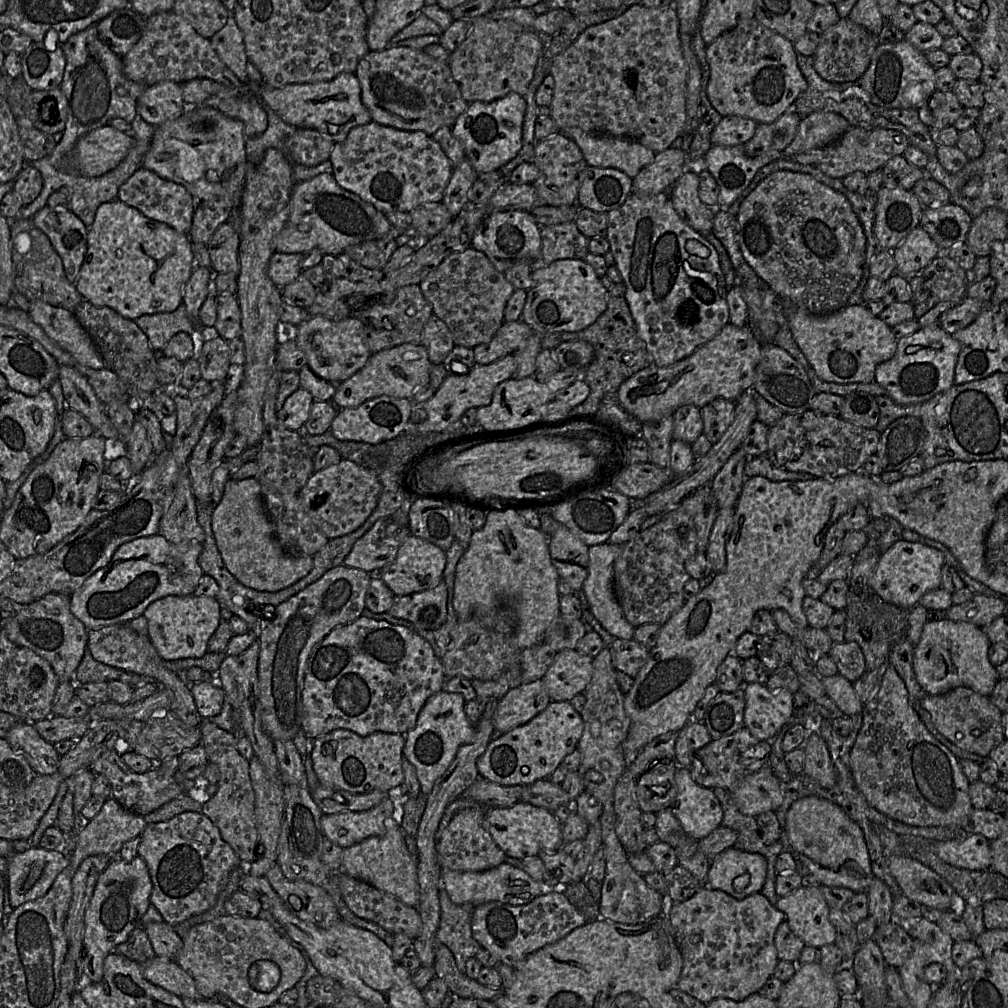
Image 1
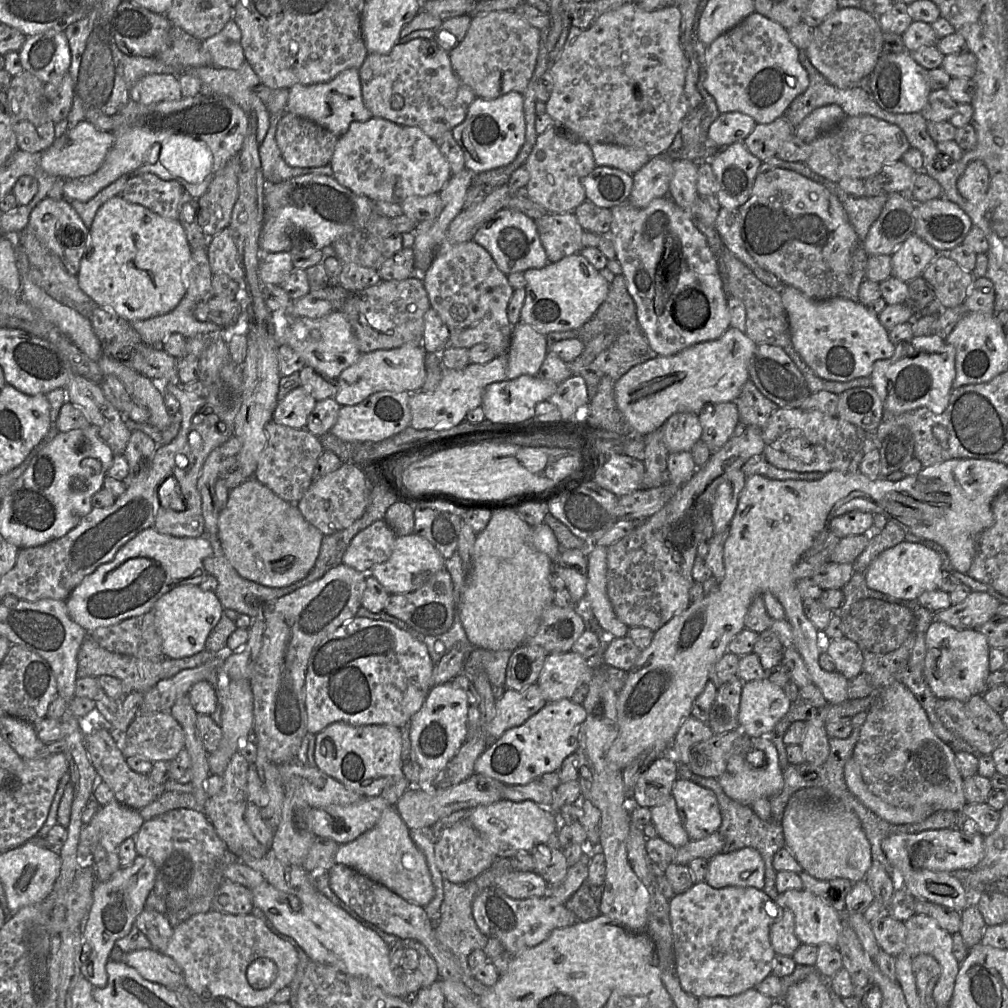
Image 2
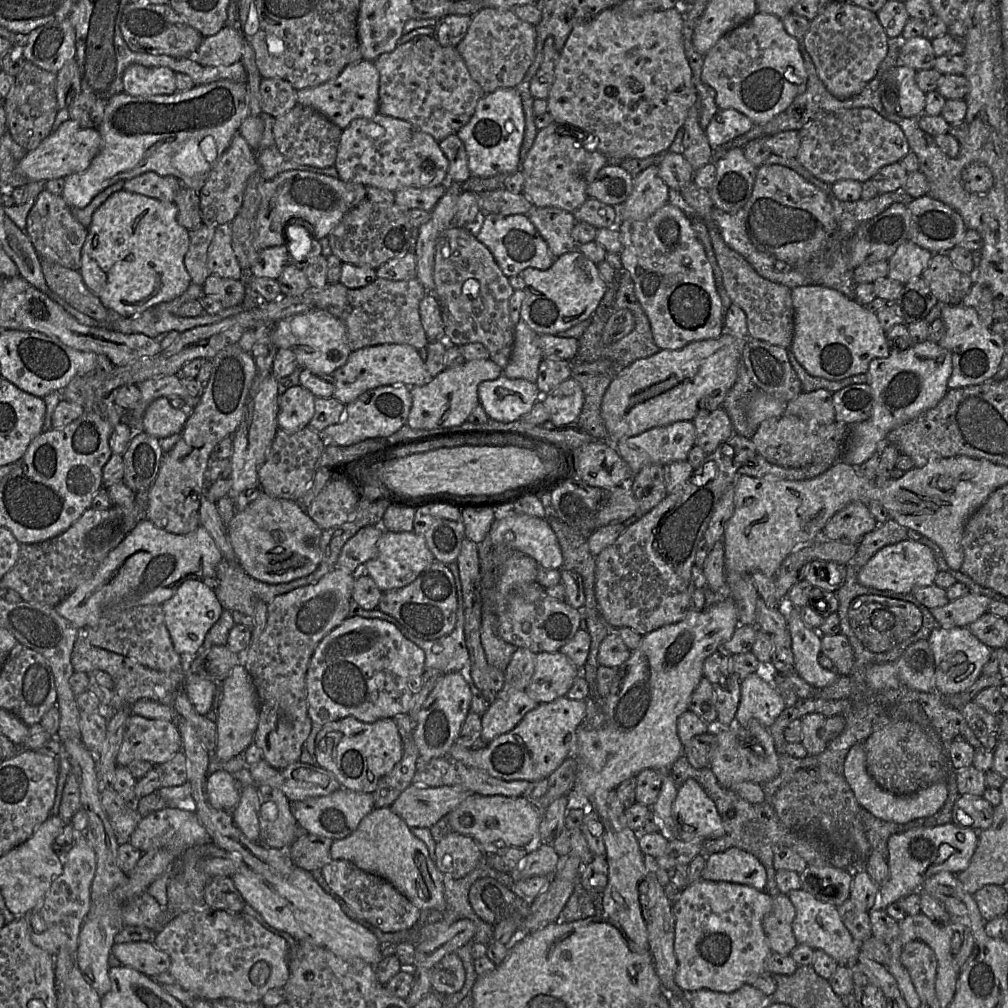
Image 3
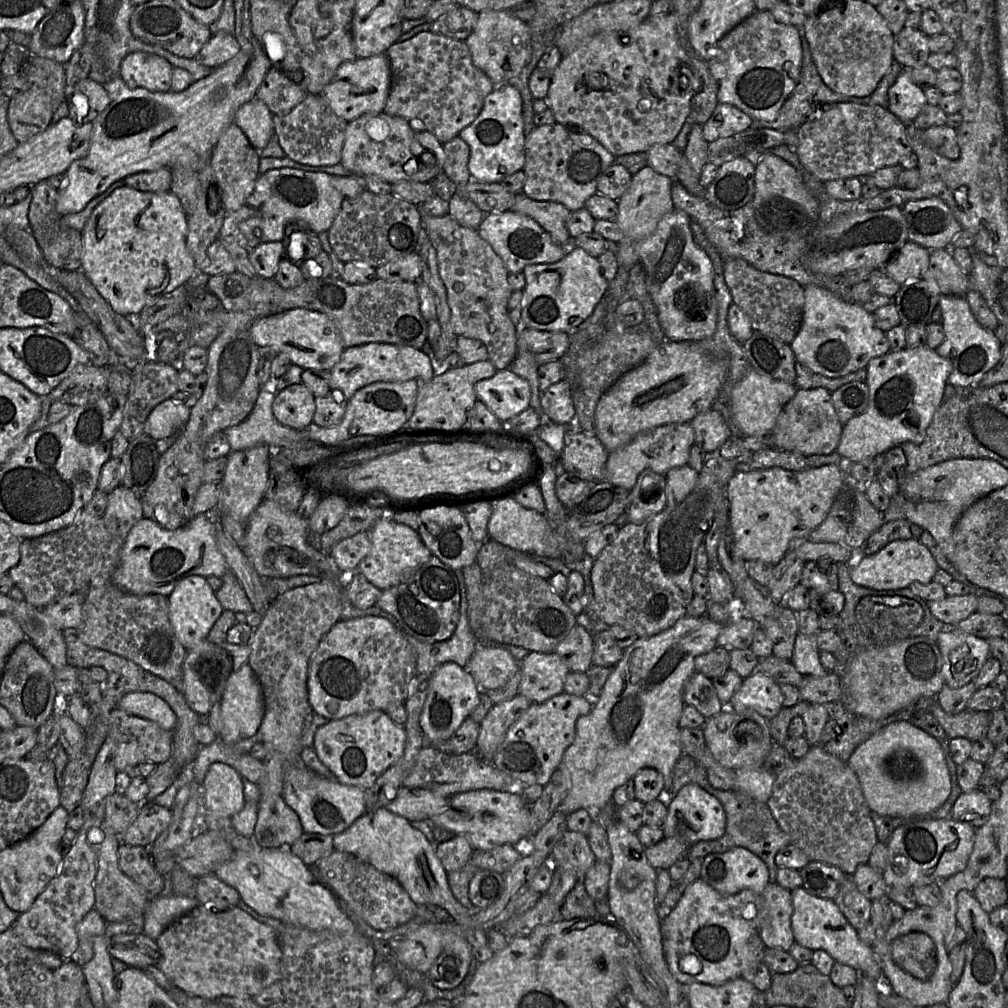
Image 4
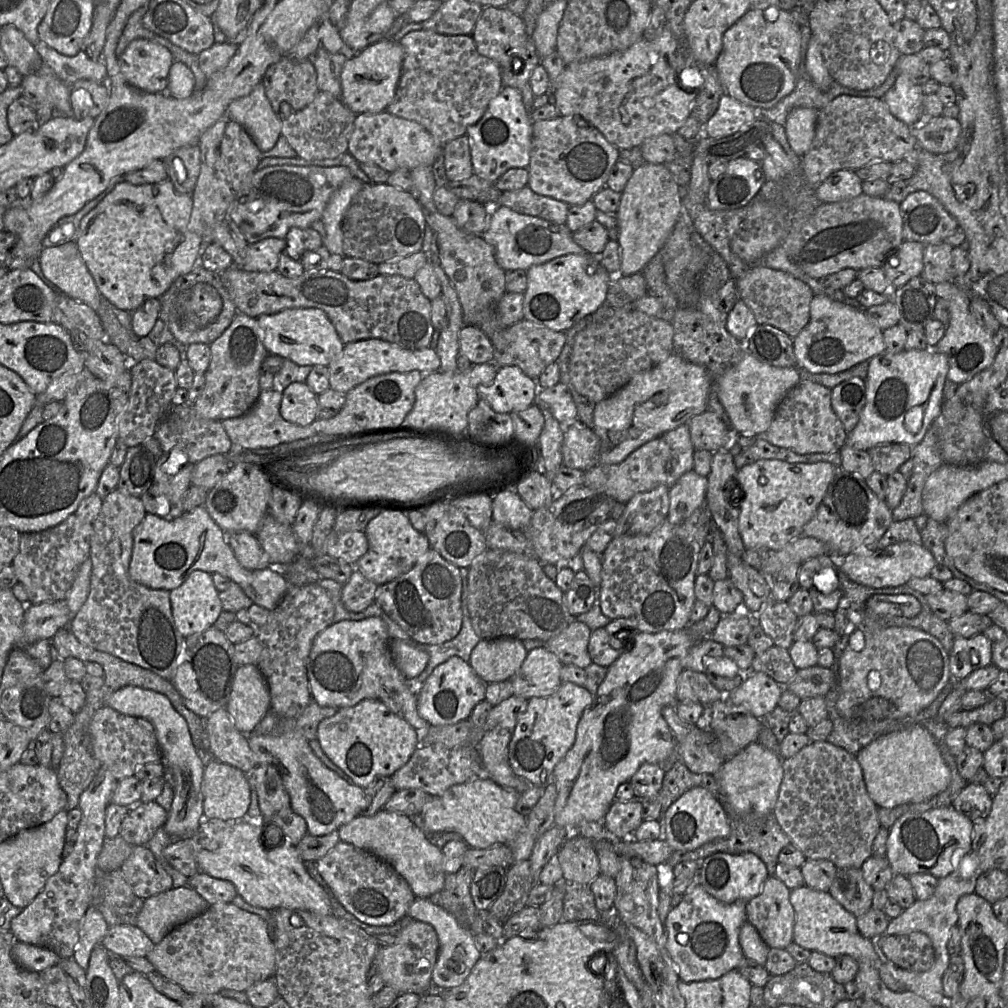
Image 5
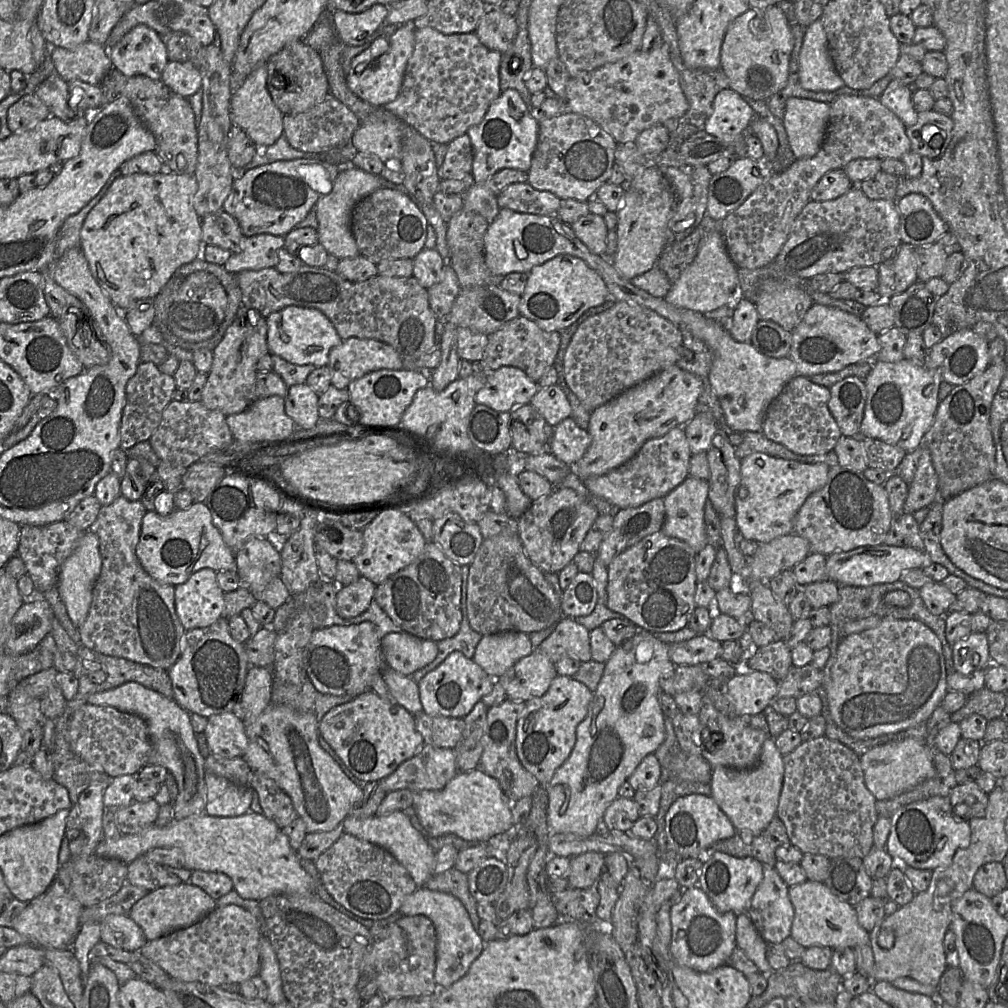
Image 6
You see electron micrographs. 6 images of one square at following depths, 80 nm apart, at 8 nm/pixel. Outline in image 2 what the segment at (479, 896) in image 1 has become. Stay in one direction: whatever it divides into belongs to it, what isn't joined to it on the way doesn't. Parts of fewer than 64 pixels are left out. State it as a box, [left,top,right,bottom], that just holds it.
[493,871,549,899]

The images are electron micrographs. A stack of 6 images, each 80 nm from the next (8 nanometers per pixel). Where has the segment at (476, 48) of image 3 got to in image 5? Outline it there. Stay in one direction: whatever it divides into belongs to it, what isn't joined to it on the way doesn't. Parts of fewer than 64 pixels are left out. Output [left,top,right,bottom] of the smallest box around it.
[472,6,527,68]

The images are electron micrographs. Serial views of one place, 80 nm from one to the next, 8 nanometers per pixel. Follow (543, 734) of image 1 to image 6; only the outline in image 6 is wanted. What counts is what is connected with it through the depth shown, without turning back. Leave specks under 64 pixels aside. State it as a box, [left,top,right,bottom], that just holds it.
[516,675,594,786]

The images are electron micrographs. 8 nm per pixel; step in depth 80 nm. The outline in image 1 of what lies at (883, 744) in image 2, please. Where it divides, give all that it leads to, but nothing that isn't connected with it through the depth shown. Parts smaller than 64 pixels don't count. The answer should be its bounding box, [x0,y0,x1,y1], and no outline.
[850,663,974,829]

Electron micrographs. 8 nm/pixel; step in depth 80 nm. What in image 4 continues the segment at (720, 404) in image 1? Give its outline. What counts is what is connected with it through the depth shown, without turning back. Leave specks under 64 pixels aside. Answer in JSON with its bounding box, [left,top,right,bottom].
[691,409,732,453]

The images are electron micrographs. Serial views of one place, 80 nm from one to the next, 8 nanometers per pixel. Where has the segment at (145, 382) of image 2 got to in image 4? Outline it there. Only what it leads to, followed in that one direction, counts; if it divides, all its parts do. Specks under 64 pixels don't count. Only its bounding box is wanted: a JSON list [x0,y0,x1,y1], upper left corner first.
[144,399,190,441]

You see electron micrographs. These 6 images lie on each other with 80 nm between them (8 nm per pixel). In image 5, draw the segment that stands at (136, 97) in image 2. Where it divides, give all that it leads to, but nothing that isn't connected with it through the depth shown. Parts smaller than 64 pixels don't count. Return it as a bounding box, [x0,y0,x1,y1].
[117,39,174,93]

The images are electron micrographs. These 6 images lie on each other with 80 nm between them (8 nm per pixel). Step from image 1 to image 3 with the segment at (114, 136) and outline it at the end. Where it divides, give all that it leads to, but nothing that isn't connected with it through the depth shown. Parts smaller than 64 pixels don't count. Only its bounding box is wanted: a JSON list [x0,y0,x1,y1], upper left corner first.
[16,119,102,182]

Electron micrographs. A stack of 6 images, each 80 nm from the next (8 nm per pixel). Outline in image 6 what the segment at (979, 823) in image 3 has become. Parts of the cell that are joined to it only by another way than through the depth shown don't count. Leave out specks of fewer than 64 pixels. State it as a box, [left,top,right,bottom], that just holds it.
[949,782,988,820]

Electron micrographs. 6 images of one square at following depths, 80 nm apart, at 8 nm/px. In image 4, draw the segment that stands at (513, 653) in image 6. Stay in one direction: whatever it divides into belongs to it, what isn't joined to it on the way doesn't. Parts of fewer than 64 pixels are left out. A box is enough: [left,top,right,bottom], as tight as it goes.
[466,645,520,690]

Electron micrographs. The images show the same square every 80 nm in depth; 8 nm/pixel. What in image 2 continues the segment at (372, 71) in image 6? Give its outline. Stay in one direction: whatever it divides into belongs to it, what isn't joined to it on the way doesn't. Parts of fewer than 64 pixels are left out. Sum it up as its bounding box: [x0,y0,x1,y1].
[287,68,373,137]

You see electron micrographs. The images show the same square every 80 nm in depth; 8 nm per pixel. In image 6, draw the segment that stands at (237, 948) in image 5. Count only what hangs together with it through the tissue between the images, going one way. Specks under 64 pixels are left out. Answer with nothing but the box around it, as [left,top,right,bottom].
[139,904,262,986]

